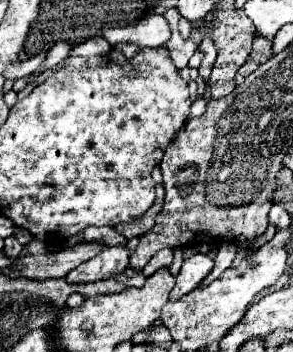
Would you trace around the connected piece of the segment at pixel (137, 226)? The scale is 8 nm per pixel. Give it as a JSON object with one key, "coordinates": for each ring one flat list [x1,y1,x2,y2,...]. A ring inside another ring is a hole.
{"coordinates":[[156,185,154,205,152,205,142,217,138,217,138,219,134,219,134,221,130,221,130,223,120,223,120,225,116,225,118,233,122,233,126,239,140,237,140,235,148,233,148,231,152,229,152,225,154,225,156,215,158,215,160,209,162,209,162,203,164,203,164,187,162,187,162,185]]}

